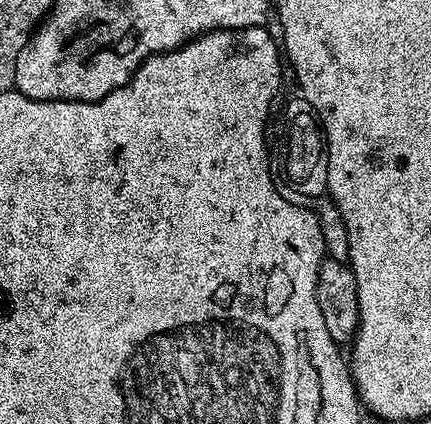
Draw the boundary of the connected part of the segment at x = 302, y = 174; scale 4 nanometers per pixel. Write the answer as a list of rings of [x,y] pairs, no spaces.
[[[267,24],[249,26],[247,29],[250,32],[263,32],[263,36],[271,36],[271,48],[275,48],[275,68],[279,68],[279,84],[275,84],[275,92],[271,92],[271,100],[267,100],[267,112],[263,112],[261,134],[263,136],[263,164],[267,164],[267,170],[269,170],[271,191],[284,202],[289,202],[292,210],[307,210],[311,215],[311,220],[316,220],[316,223],[321,226],[323,216],[319,216],[319,204],[323,204],[323,200],[327,200],[327,204],[335,204],[333,194],[329,191],[333,184],[331,173],[334,162],[330,160],[332,148],[328,127],[325,126],[322,112],[315,109],[315,104],[311,104],[306,88],[303,88],[301,81],[298,80],[298,67],[291,60],[282,37],[272,34]]]

